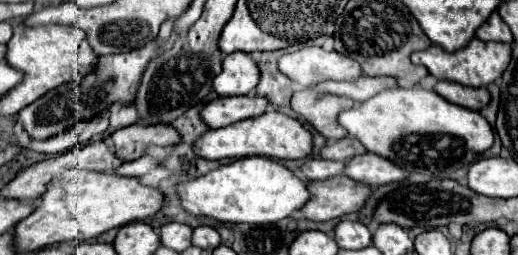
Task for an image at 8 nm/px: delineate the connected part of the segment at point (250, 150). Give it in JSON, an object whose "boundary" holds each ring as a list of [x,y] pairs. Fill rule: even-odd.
{"boundary":[[[278,110],[264,112],[258,118],[240,120],[236,124],[208,130],[198,142],[196,152],[206,160],[222,160],[222,158],[246,158],[246,156],[268,156],[276,160],[296,160],[312,154],[312,134],[302,126],[300,120],[290,118]]]}

